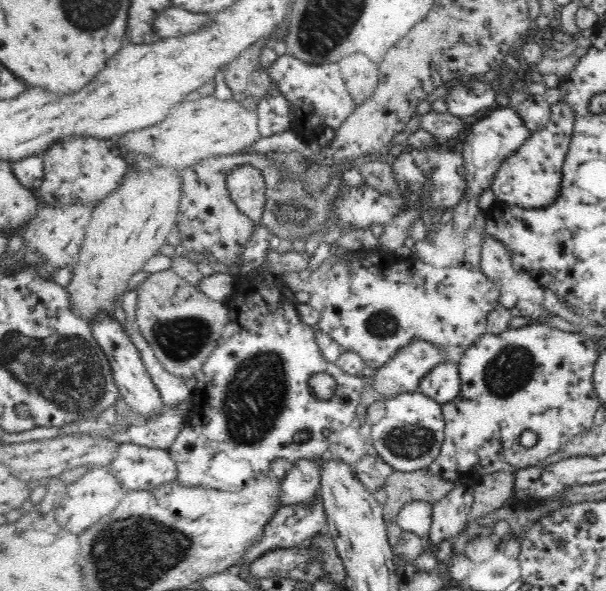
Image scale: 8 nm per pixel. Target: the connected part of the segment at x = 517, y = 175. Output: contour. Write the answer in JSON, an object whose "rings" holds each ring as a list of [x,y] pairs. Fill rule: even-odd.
{"rings":[[[561,98],[551,101],[549,122],[539,132],[533,132],[517,152],[503,160],[495,173],[490,202],[529,208],[543,208],[559,197],[563,183],[564,157],[570,147],[576,115]]]}

